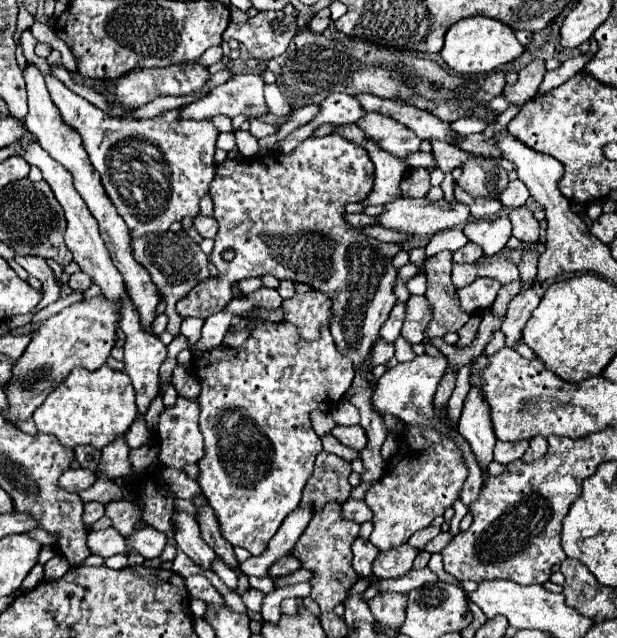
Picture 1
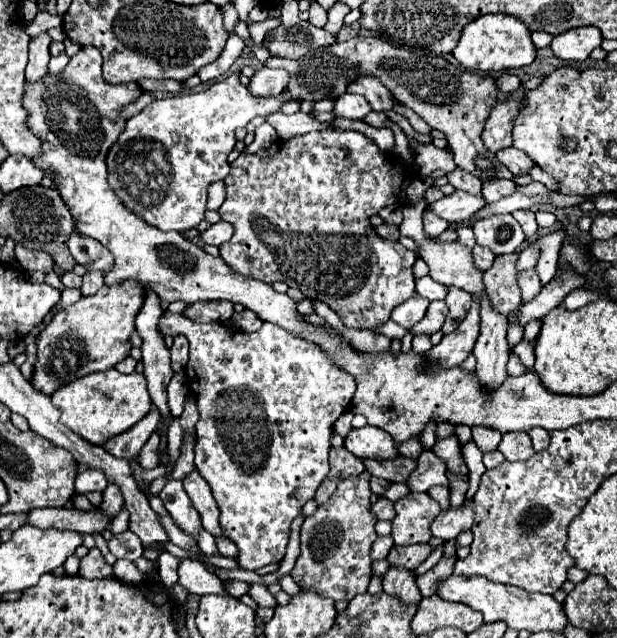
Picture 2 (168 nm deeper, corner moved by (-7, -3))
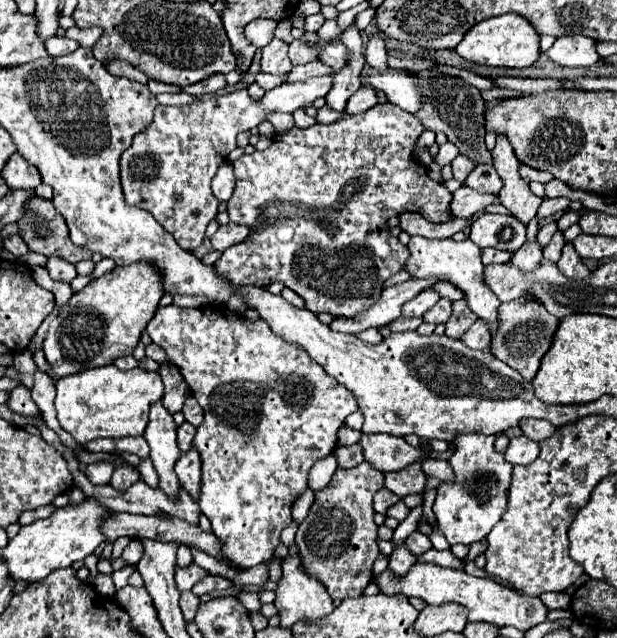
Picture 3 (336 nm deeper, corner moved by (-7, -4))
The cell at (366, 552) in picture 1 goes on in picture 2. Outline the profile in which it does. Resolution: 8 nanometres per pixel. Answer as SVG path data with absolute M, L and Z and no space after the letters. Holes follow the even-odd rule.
M390 535L378 537L378 539L374 541L374 545L372 545L372 559L384 559L384 557L390 553L392 545L394 545L394 539L392 539Z

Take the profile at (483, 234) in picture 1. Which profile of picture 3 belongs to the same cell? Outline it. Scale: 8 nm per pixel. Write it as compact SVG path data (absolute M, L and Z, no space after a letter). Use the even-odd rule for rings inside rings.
M480 214L470 232L470 240L480 248L498 248L516 252L526 242L526 226L514 216L502 214Z

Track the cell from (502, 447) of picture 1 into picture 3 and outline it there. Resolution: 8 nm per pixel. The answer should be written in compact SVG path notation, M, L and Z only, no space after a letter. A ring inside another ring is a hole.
M518 436L518 438L510 440L504 458L510 464L530 464L538 458L538 454L540 454L540 450L538 450L536 442L532 442L526 436Z

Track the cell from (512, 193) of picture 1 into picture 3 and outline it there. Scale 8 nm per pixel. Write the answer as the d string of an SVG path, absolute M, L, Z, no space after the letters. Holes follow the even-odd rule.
M476 166L470 178L466 180L466 186L474 188L476 192L498 194L502 190L502 178L494 170L494 166Z

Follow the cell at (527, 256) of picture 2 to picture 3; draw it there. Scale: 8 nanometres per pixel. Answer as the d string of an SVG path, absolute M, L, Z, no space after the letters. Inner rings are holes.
M556 222L544 224L544 226L540 228L540 232L538 232L538 244L540 244L542 248L546 248L546 246L550 244L550 240L552 240L552 236L554 236L556 230L558 230L558 228L556 228Z

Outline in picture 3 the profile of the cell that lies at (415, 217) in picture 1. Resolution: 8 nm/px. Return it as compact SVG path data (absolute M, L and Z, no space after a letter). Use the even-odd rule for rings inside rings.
M460 186L452 194L450 212L452 212L452 216L458 216L458 218L470 218L470 216L482 212L494 200L496 200L496 196L492 196L492 194L480 194L468 186Z

